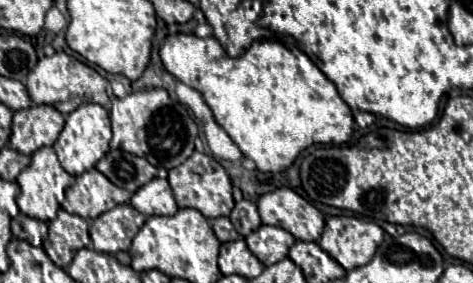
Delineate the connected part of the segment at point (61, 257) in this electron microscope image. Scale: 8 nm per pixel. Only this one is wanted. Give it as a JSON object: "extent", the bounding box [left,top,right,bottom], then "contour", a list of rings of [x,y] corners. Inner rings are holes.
{"extent":[43,209,89,267],"contour":[[[60,209],[57,217],[49,223],[49,237],[43,243],[43,249],[53,263],[67,267],[75,251],[89,247],[89,225],[87,220],[71,215]]]}

